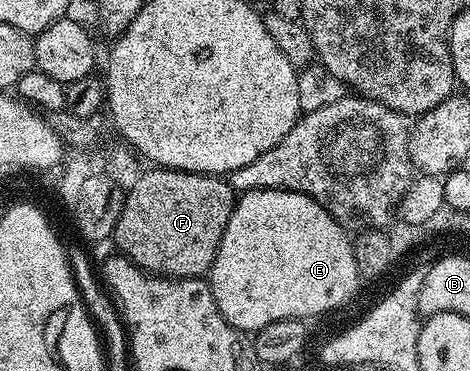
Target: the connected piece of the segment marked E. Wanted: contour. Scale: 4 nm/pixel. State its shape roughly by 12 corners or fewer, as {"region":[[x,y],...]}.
{"region":[[299,192],[237,197],[208,283],[226,321],[322,316],[360,277]]}

